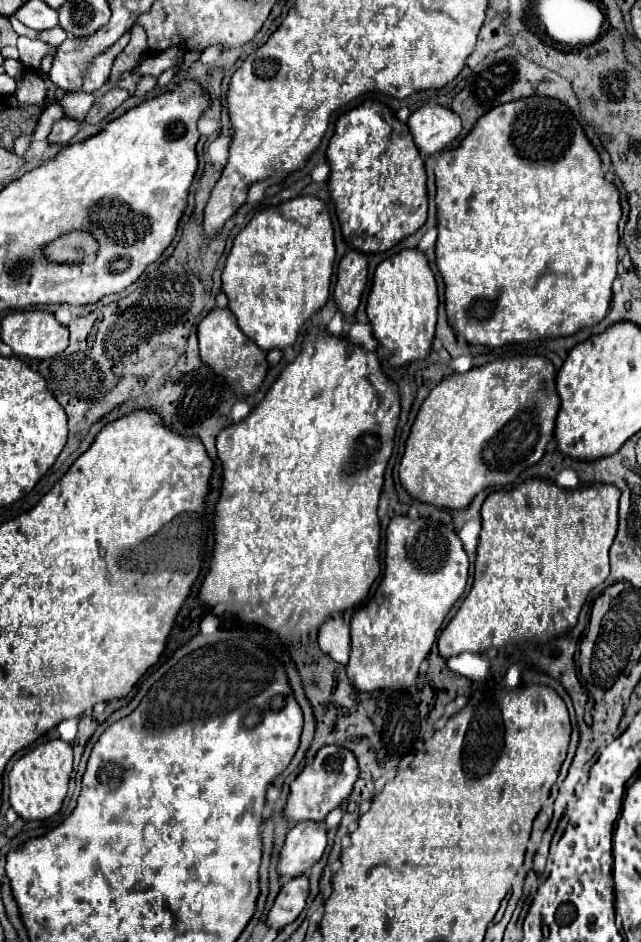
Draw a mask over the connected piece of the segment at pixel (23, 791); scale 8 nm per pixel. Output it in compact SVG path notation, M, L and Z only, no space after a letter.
M49 740L45 744L35 746L27 754L23 754L9 772L9 800L11 808L23 820L45 820L59 812L65 794L69 776L73 772L73 750L63 740Z

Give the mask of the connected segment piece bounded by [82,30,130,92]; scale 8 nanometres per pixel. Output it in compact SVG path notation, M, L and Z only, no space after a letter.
M127 30L125 36L121 36L111 48L107 48L101 56L97 56L97 60L93 60L93 64L89 66L89 72L85 74L85 84L83 84L82 90L95 92L95 90L99 90L107 82L111 66L113 66L113 60L117 58L117 54L127 46L129 41L130 32Z

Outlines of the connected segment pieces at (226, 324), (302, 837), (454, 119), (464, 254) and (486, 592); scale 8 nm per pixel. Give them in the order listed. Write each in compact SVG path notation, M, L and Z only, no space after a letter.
M215 308L211 310L201 324L197 326L199 336L199 358L231 388L231 392L237 392L241 396L251 396L263 382L267 374L267 360L265 352L253 344L253 340L245 338L245 334L239 330L237 320L229 308Z
M295 824L279 852L279 878L301 876L321 860L327 846L327 828L323 824Z
M427 104L413 112L407 126L423 156L445 150L461 134L461 118L439 104Z
M531 96L525 100L501 104L491 112L487 112L475 124L473 132L457 148L439 154L437 168L435 168L435 184L437 184L437 194L435 194L437 232L439 232L435 244L435 264L445 282L447 322L455 334L467 340L467 344L499 348L513 342L571 336L581 328L599 324L607 316L609 302L611 302L611 284L617 276L617 262L619 262L619 252L617 252L619 248L617 224L621 220L619 190L605 180L605 172L601 170L601 158L597 150L587 140L575 116L559 100Z
M531 478L527 482L523 482L521 486L513 488L511 492L493 492L487 496L487 500L483 502L481 508L481 516L483 516L483 528L481 528L481 540L477 546L477 560L475 560L475 580L473 580L473 588L469 592L469 596L463 600L461 608L457 610L457 614L453 616L453 620L445 626L445 630L441 632L439 640L437 640L437 648L439 648L439 656L441 658L451 658L463 652L487 652L489 648L501 648L507 642L513 640L533 640L539 646L547 644L549 640L557 638L557 636L565 636L567 630L571 630L577 624L577 616L579 610L583 606L583 602L587 600L587 594L605 582L605 578L609 576L609 548L613 544L613 538L617 534L617 510L619 510L619 490L611 484L591 484L591 486L581 486L577 490L563 490L559 486L555 486L555 482L549 480L541 480L541 478Z

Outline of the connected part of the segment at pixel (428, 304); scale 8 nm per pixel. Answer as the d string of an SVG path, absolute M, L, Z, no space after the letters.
M403 250L383 260L373 276L367 298L367 316L377 342L391 352L389 364L401 368L415 360L423 360L431 352L437 322L437 282L429 262L419 250Z

